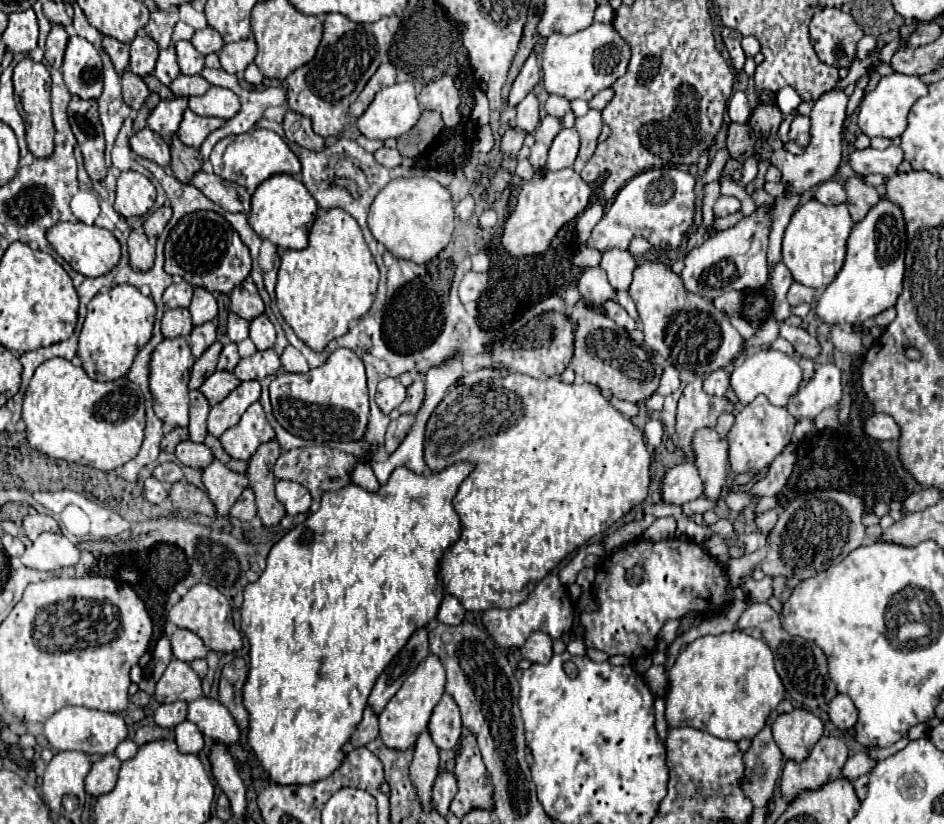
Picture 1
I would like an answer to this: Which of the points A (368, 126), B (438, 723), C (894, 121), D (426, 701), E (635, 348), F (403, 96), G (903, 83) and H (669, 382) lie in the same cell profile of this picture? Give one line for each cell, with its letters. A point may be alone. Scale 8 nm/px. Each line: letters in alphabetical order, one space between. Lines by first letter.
A F
B
C G
D
E
H

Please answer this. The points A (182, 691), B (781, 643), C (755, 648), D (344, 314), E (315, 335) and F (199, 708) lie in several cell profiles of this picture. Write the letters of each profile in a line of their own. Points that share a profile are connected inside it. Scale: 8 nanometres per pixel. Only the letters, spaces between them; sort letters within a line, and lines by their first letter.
A
B
C
D E
F

